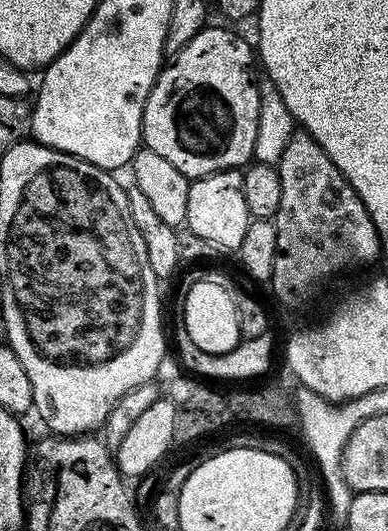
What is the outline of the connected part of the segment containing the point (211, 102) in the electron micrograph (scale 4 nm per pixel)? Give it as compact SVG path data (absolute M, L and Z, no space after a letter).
M207 26L184 50L173 53L171 60L159 71L146 99L142 115L145 147L168 158L180 174L191 178L249 165L262 97L250 69L256 64L251 41L226 28Z

